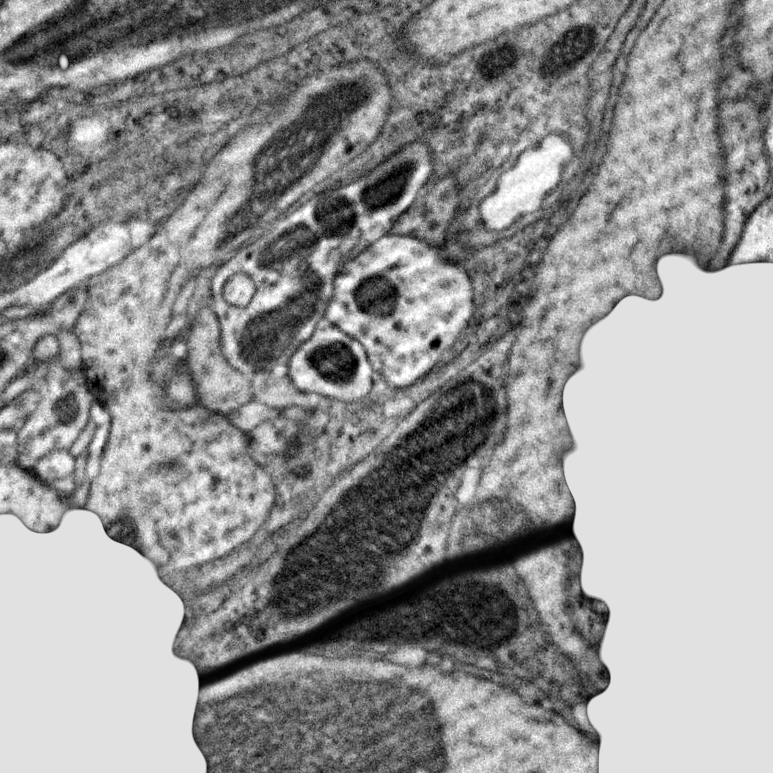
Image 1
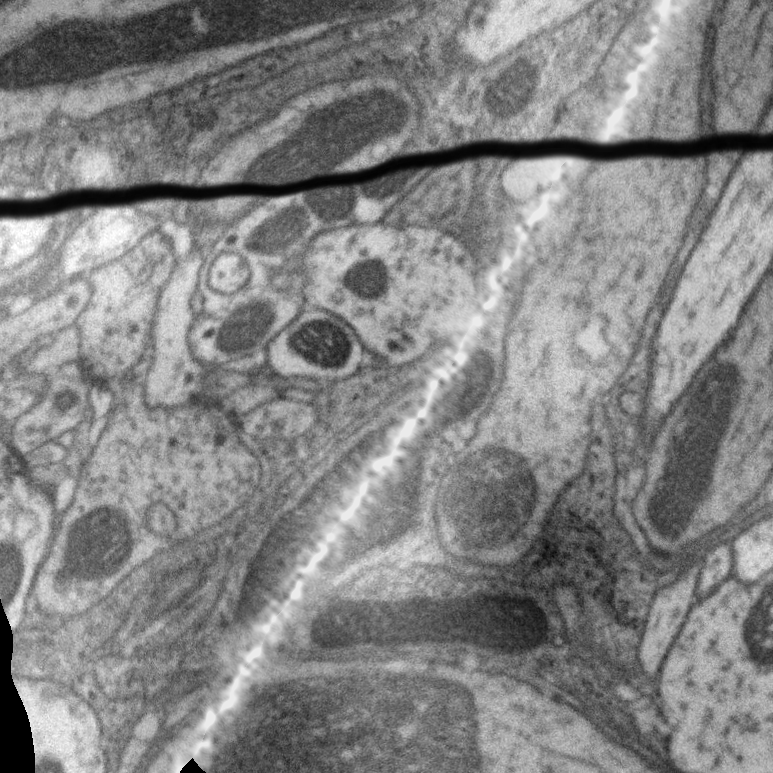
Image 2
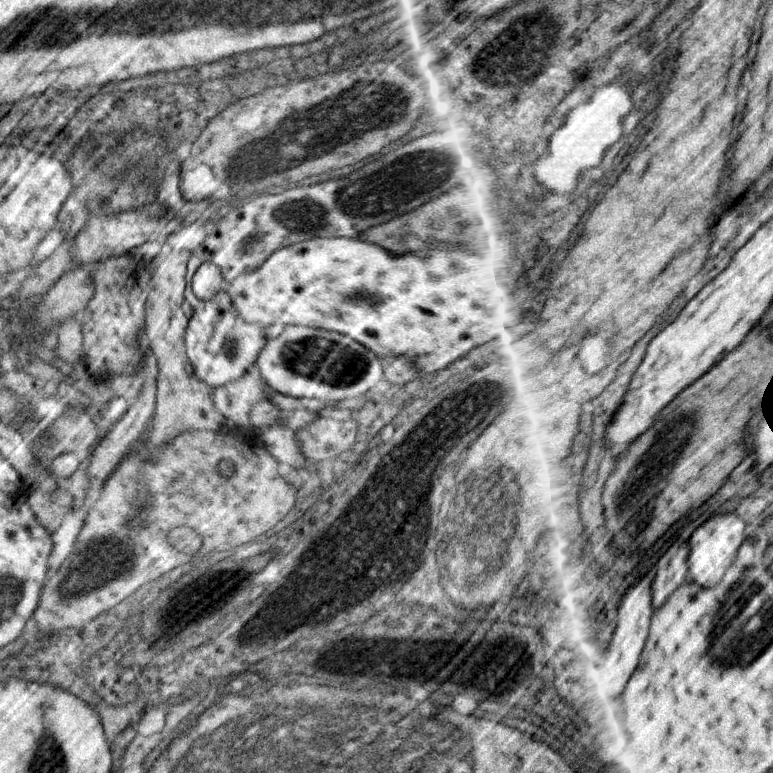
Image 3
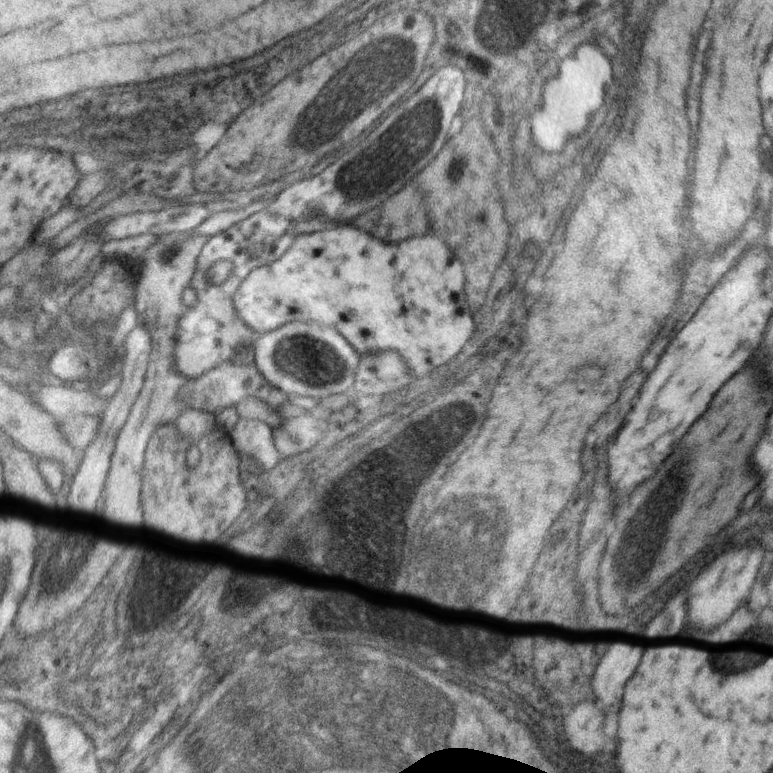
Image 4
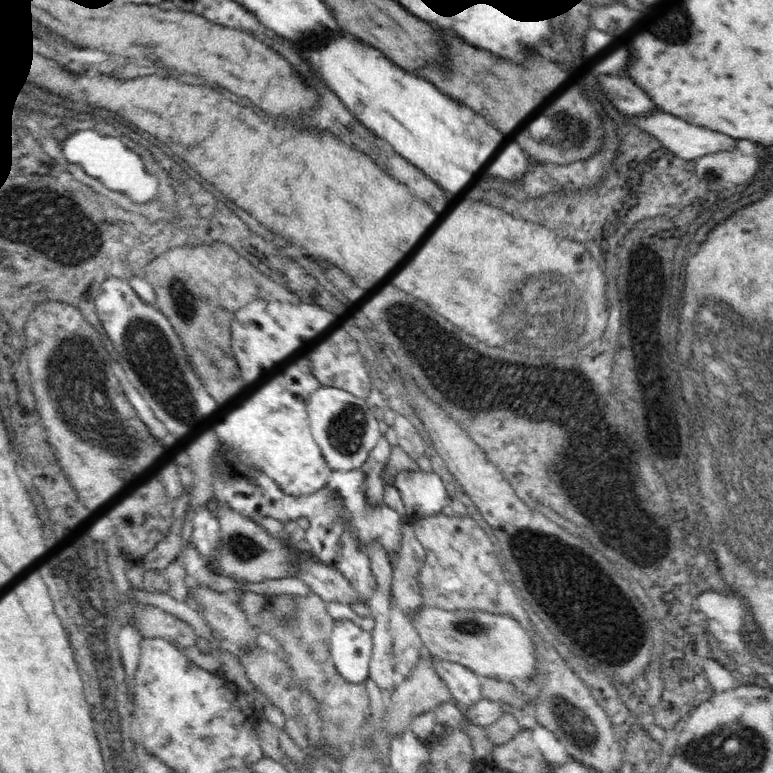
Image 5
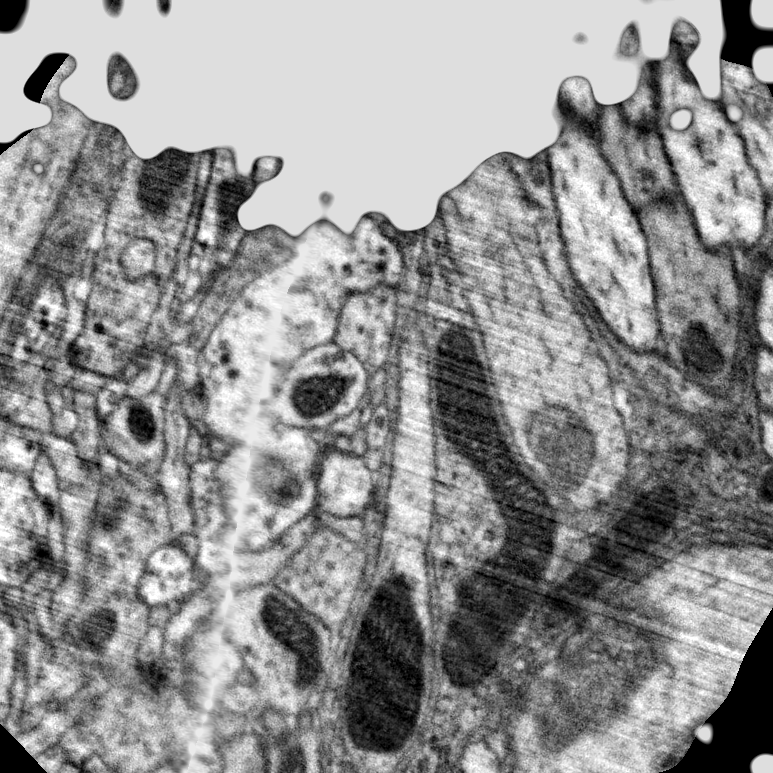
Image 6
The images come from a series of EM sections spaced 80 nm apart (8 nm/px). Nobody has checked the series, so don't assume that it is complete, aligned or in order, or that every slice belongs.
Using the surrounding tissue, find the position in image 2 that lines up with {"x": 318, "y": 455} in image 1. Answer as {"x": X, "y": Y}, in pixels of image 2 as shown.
{"x": 301, "y": 433}

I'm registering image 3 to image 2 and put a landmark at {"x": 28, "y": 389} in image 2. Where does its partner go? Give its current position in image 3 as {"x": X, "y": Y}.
{"x": 32, "y": 402}

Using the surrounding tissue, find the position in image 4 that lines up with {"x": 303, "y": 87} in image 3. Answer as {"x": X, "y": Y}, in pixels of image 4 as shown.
{"x": 307, "y": 75}

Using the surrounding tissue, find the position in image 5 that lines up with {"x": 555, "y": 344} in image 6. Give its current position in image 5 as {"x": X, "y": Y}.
{"x": 486, "y": 251}

